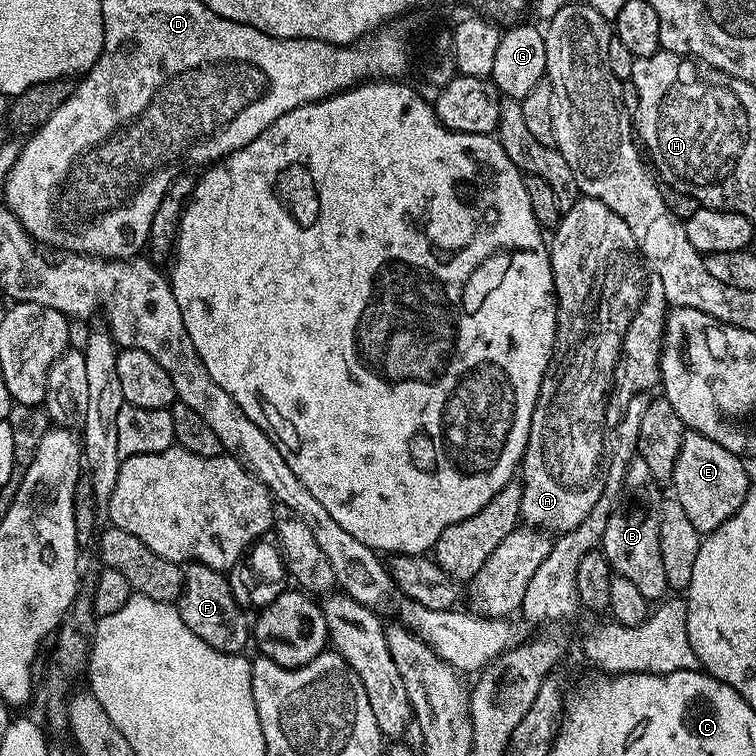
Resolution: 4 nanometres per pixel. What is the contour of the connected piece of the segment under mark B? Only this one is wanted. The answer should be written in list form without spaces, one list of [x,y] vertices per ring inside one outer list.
[[[635,458],[630,461],[622,482],[621,494],[606,525],[602,551],[610,562],[613,573],[632,583],[642,598],[660,602],[669,595],[666,569],[662,566],[662,554],[658,550],[658,522],[660,521],[661,481],[650,474],[650,466]]]

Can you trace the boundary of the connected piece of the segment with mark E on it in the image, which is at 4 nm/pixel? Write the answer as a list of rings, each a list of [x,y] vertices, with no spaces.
[[[685,431],[678,460],[674,462],[670,487],[673,488],[674,498],[686,510],[690,522],[694,522],[694,530],[707,534],[718,530],[722,522],[726,522],[742,506],[748,493],[750,477],[744,469],[745,461],[739,456],[730,454],[726,446],[718,446],[706,434]]]

